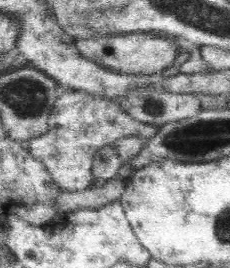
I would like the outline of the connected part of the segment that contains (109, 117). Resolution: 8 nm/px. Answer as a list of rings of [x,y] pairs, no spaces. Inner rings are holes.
[[[71,90],[56,99],[49,113],[48,130],[39,137],[29,140],[29,152],[36,160],[45,164],[45,170],[51,174],[53,182],[62,190],[85,191],[96,186],[93,183],[93,157],[97,149],[113,144],[119,138],[137,136],[137,138],[152,138],[159,127],[153,123],[141,123],[131,117],[125,110],[112,101],[111,98],[93,98],[84,91]]]

